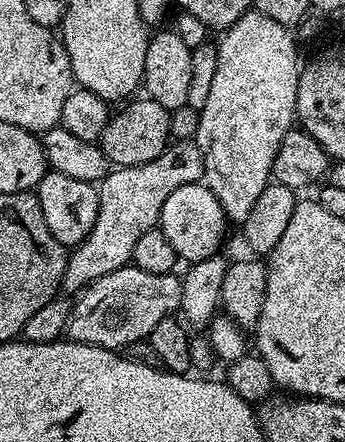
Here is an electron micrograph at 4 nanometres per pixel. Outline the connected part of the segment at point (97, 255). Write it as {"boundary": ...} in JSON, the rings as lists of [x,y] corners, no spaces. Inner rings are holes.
{"boundary":[[[178,140],[151,162],[126,168],[114,167],[99,184],[99,214],[91,234],[68,253],[62,289],[77,294],[94,280],[126,267],[133,259],[135,242],[147,230],[158,227],[163,202],[179,190],[179,186],[196,184],[204,177],[203,156],[193,140]]]}

